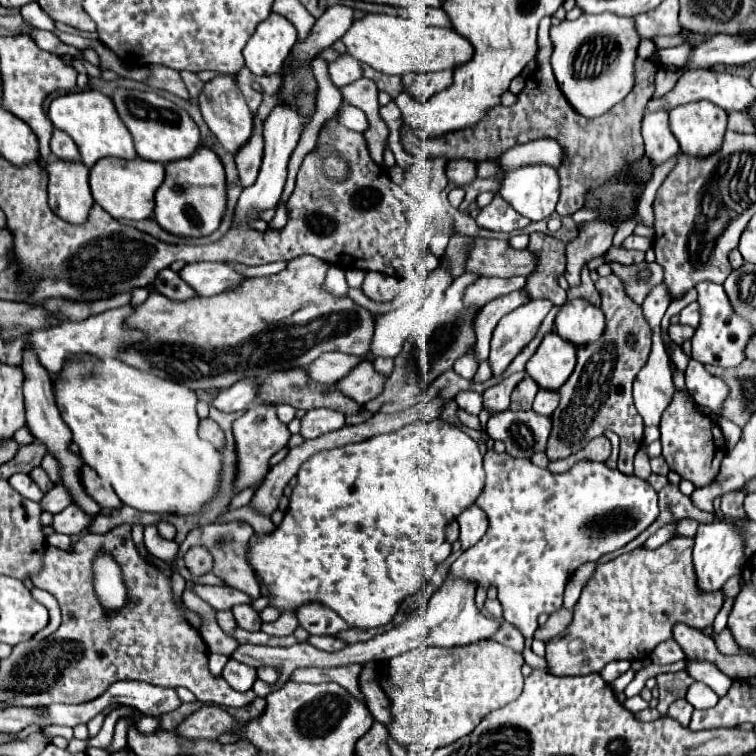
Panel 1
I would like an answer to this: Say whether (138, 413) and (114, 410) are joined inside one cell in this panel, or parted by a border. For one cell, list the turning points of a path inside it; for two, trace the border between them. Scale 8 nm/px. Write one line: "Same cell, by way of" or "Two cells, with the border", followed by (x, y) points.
Same cell, by way of (126, 408)

